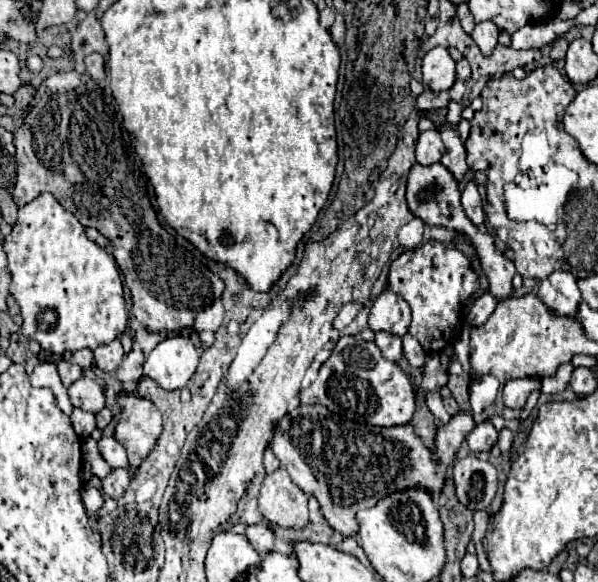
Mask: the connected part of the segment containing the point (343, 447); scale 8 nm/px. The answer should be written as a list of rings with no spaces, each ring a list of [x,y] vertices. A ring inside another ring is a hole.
[[[301,404],[273,424],[269,448],[279,458],[281,466],[287,468],[291,480],[307,496],[317,498],[329,526],[343,536],[355,536],[359,532],[355,514],[387,494],[417,484],[429,492],[439,492],[447,468],[453,464],[455,452],[465,440],[463,436],[467,436],[473,426],[469,414],[455,414],[445,426],[439,426],[435,452],[431,452],[415,436],[411,424],[405,424],[405,428],[377,428],[351,422],[321,404]]]

